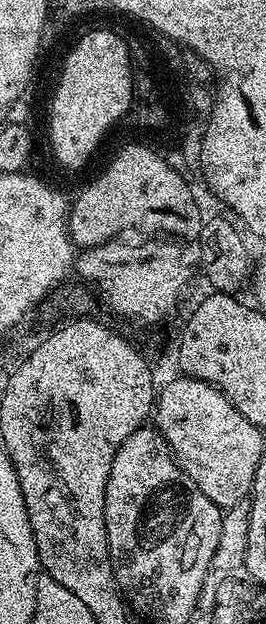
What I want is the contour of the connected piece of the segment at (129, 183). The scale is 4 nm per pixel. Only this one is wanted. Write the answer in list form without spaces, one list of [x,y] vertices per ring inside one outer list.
[[[131,147],[119,156],[111,170],[106,170],[103,179],[86,184],[76,199],[72,198],[67,212],[67,232],[76,248],[96,247],[120,238],[123,231],[140,227],[143,233],[158,233],[176,240],[198,240],[205,226],[199,203],[183,180],[182,170],[174,171],[161,157],[145,151],[142,147]]]

